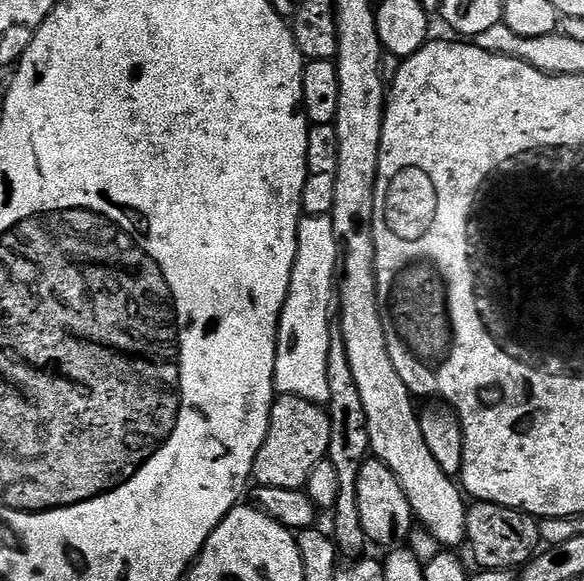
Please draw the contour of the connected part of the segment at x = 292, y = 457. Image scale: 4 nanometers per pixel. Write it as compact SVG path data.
M283 395L274 400L268 408L269 428L253 462L251 479L259 487L301 489L311 469L329 454L329 415L309 399Z

